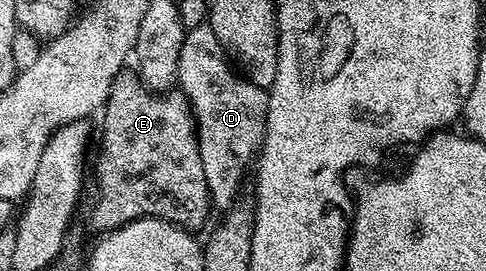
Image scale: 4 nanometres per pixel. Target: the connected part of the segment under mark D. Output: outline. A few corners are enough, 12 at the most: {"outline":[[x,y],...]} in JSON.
{"outline":[[210,23],[184,31],[177,88],[195,115],[212,205],[240,199],[268,89]]}

